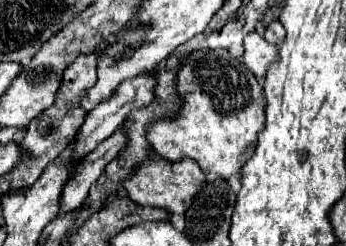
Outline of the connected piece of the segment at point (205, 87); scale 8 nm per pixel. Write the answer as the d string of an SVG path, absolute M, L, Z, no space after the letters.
M197 50L185 62L177 76L177 90L185 100L183 110L173 120L161 120L149 124L147 140L153 150L169 160L177 162L183 158L195 160L203 172L215 172L221 180L227 180L233 174L239 174L243 164L251 158L257 142L257 134L265 122L265 96L263 88L251 74L251 70L237 58L233 58L227 50Z

